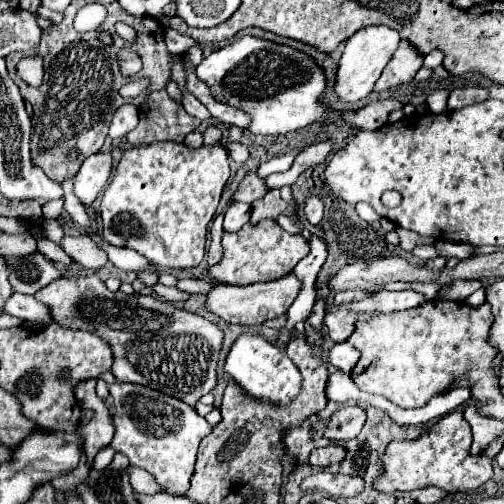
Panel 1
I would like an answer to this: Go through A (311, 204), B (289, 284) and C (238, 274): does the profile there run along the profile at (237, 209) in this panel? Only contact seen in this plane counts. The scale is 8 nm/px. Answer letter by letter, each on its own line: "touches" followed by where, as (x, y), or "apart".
A: apart
B: apart
C: touches (238, 229)

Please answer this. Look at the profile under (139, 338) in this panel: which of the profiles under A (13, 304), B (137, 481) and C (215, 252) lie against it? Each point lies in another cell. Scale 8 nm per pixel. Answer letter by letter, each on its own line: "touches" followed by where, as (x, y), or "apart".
A: touches (47, 305)
B: apart
C: apart

